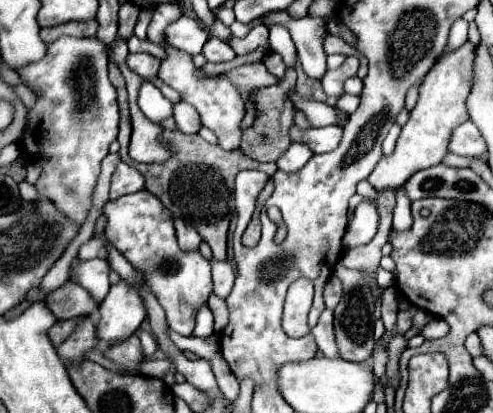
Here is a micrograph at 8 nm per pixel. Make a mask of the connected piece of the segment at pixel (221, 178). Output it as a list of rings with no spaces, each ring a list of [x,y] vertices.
[[[109,62],[109,78],[117,90],[117,102],[119,105],[119,133],[117,140],[121,144],[119,148],[119,156],[123,162],[135,166],[143,176],[145,176],[145,188],[149,192],[153,192],[169,210],[173,216],[187,220],[191,226],[195,226],[195,230],[199,232],[199,236],[211,246],[213,256],[217,260],[225,260],[225,240],[227,240],[227,228],[229,228],[229,218],[235,210],[235,190],[233,190],[233,182],[237,172],[241,170],[255,169],[265,172],[268,176],[273,176],[273,172],[277,170],[277,164],[261,164],[251,160],[249,156],[245,156],[241,150],[233,150],[233,152],[225,152],[223,148],[219,148],[217,144],[209,144],[205,142],[199,134],[183,134],[179,130],[171,130],[171,150],[173,156],[167,158],[161,164],[137,164],[135,160],[129,158],[127,148],[130,142],[132,132],[128,93],[125,80],[119,72],[119,66],[115,62]]]

